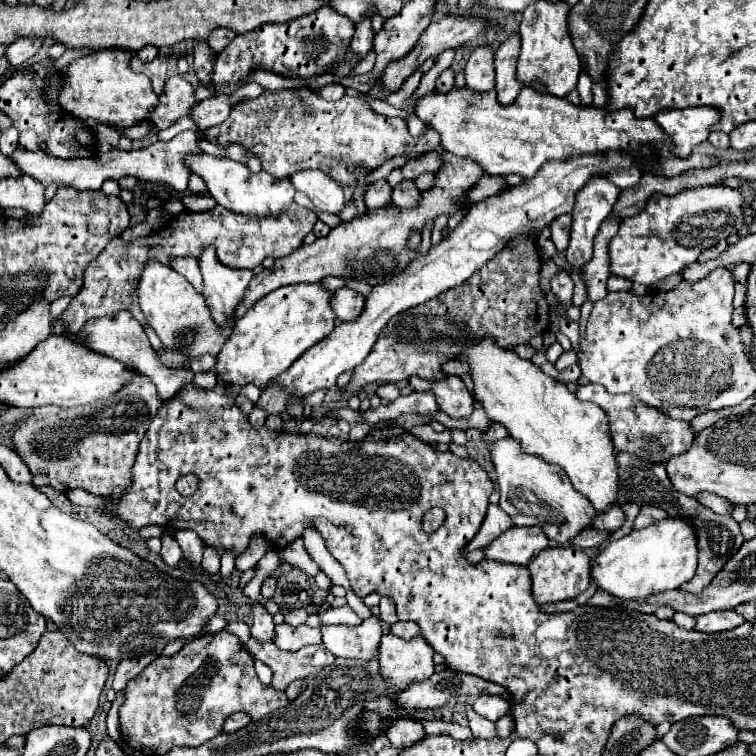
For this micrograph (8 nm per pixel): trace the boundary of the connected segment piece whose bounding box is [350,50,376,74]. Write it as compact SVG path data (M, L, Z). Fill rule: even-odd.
M370 50L368 56L362 58L360 64L358 64L350 74L364 74L370 72L374 68L374 62L376 62L376 54L373 50Z

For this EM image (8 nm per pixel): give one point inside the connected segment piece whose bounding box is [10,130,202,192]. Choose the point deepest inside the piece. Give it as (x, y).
(161, 162)

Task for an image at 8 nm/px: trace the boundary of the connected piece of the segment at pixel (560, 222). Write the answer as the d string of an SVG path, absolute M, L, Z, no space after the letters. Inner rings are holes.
M564 214L562 218L556 218L550 224L552 242L554 242L554 246L556 246L558 252L564 252L566 250L566 242L570 238L570 222L572 222L572 216L570 214Z

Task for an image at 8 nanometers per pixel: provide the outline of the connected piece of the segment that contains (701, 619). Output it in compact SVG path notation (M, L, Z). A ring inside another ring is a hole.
M724 610L724 612L710 612L706 616L698 616L694 630L706 632L706 634L716 634L716 632L726 632L736 626L744 624L744 618L734 612L734 610Z

